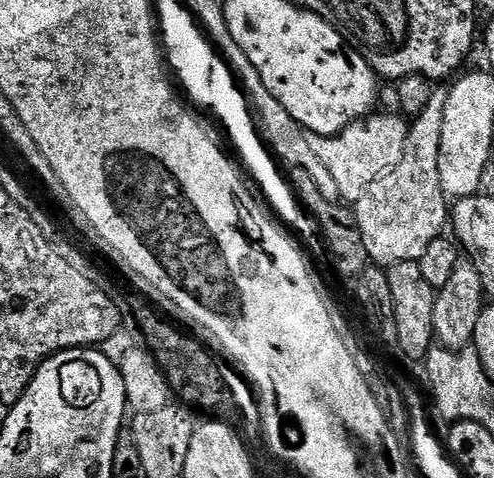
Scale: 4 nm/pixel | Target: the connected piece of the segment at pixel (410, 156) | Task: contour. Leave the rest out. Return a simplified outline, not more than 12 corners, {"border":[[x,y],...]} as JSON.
{"border":[[448,89],[412,119],[399,164],[356,203],[382,268],[450,221],[439,180]]}

